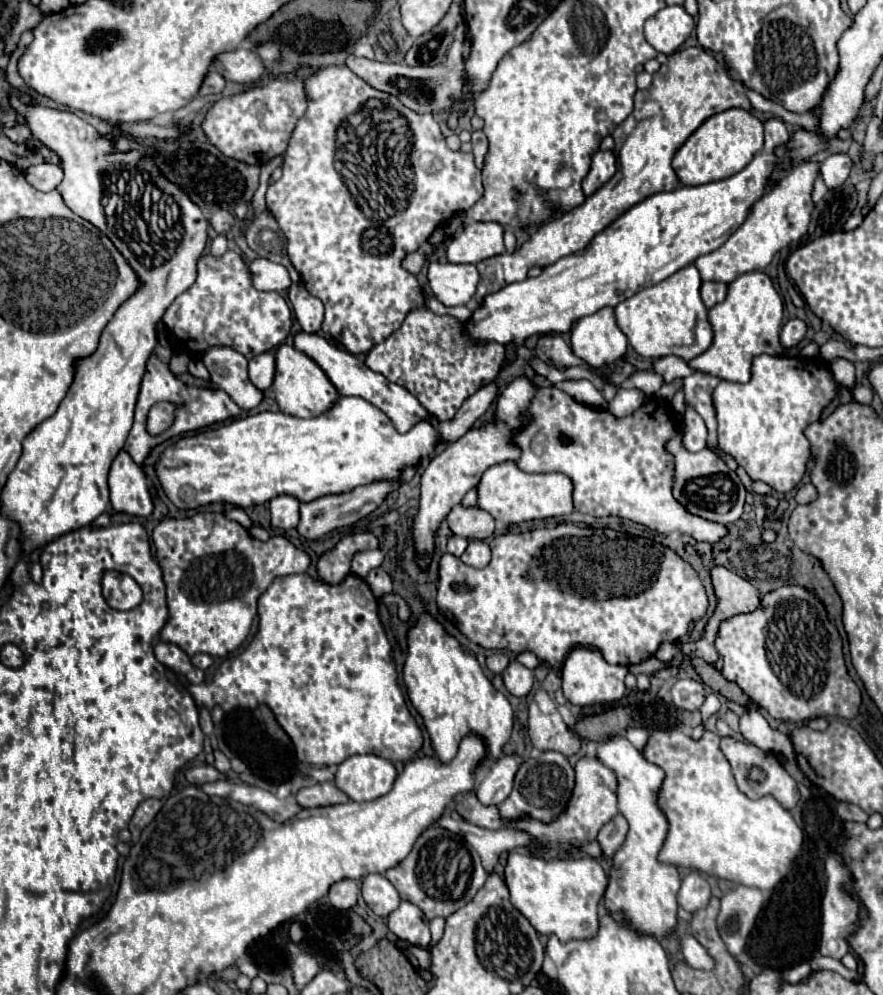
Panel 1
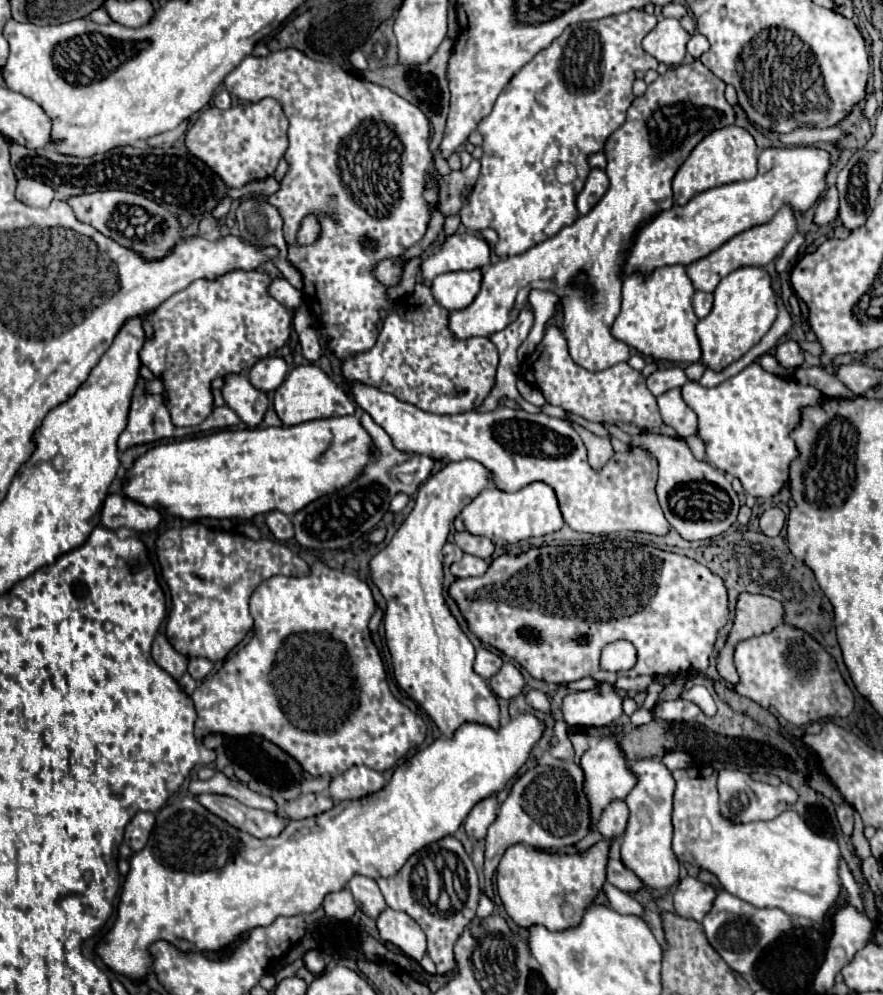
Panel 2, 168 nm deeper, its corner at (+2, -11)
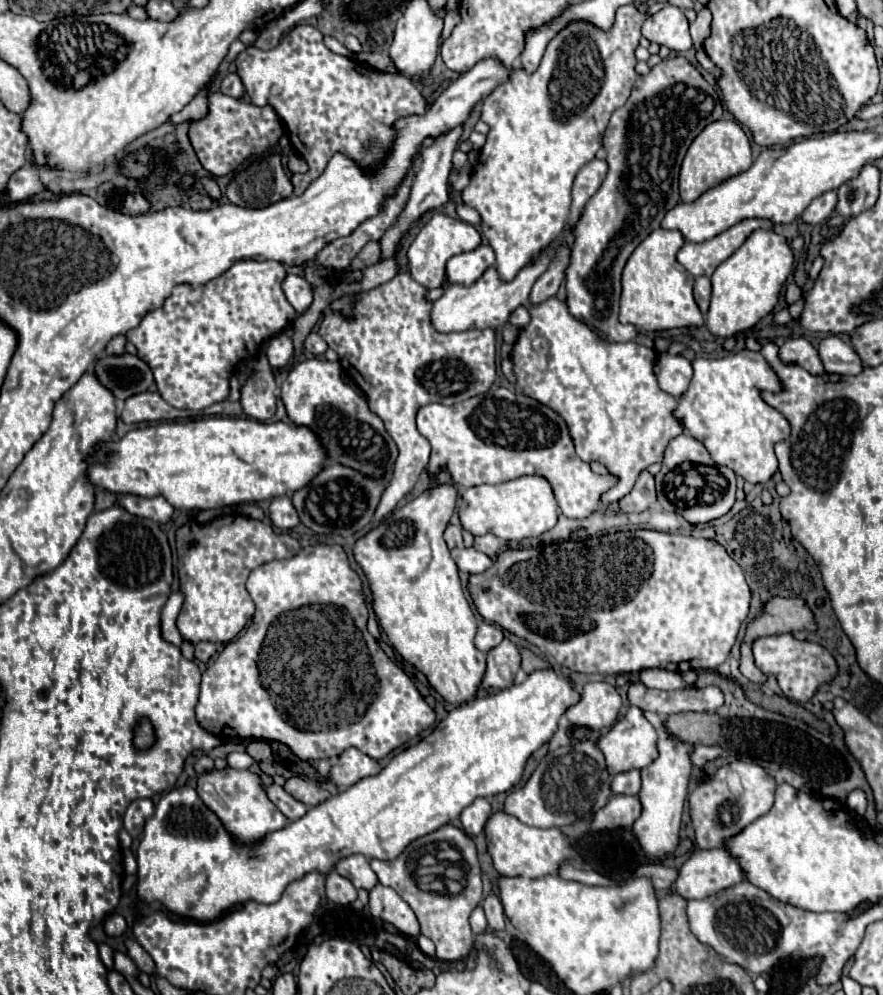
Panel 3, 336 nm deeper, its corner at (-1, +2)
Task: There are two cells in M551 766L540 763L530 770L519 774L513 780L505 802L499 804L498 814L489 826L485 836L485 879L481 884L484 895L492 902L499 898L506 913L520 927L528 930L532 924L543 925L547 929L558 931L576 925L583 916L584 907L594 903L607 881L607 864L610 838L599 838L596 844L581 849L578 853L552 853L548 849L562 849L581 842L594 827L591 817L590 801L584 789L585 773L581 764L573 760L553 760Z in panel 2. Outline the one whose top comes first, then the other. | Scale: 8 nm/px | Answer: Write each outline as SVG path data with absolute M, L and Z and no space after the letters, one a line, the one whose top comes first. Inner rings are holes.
M553 760L551 766L540 763L519 774L513 780L505 802L499 804L498 814L485 836L485 879L481 884L484 895L492 902L497 898L494 875L509 846L522 842L542 849L562 849L581 842L594 827L590 801L584 789L585 773L581 764L573 760Z
M599 838L596 844L578 853L552 853L522 842L509 846L497 866L494 887L506 913L520 930L526 931L532 924L554 931L576 925L584 907L594 903L607 881L611 840Z

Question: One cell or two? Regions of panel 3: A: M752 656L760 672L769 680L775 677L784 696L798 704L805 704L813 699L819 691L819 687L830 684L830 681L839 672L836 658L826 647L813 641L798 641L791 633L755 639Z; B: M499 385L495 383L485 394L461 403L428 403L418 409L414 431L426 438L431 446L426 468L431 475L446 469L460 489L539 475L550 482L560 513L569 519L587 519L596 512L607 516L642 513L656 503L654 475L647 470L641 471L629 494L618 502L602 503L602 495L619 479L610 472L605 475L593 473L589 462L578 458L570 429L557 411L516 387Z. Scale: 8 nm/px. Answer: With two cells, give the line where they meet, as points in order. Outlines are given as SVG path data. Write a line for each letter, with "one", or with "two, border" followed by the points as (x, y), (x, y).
A: one
B: one

